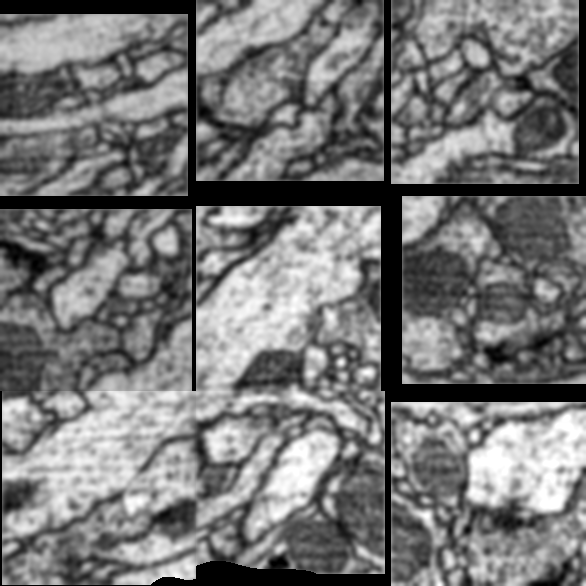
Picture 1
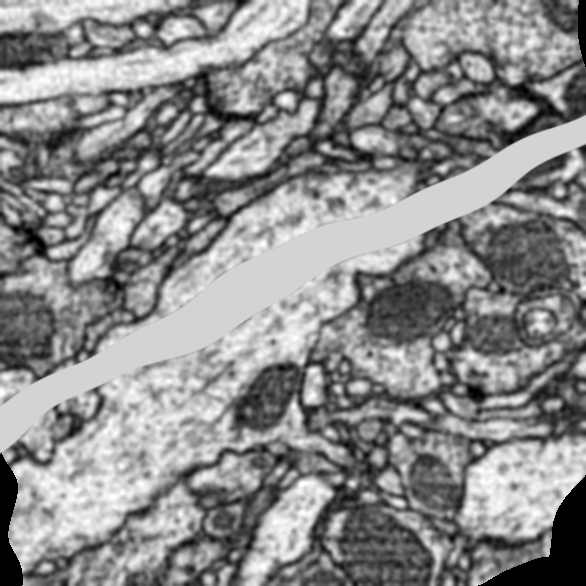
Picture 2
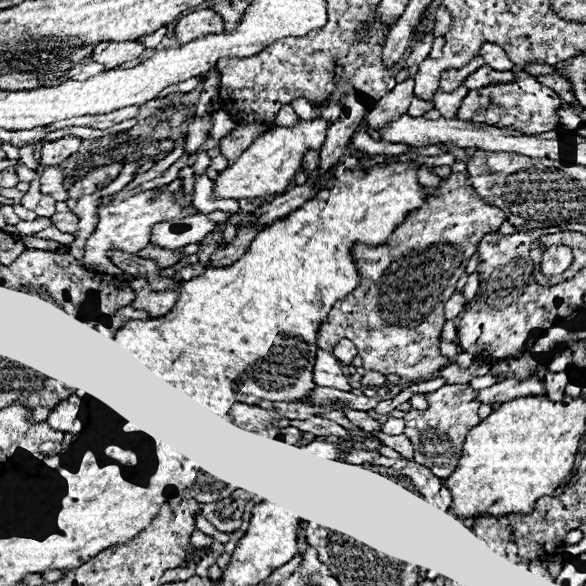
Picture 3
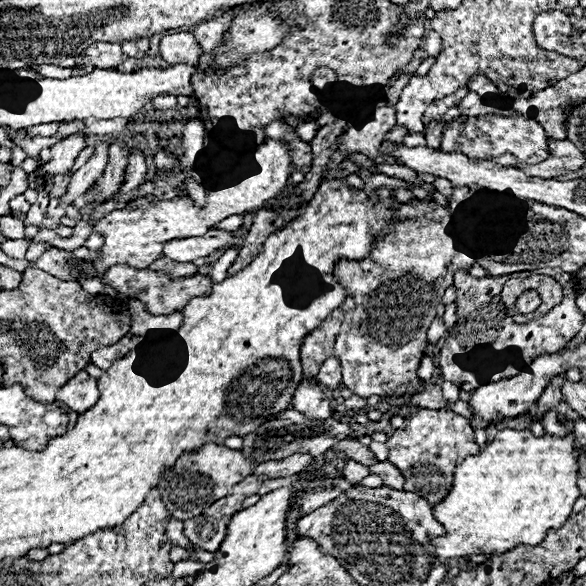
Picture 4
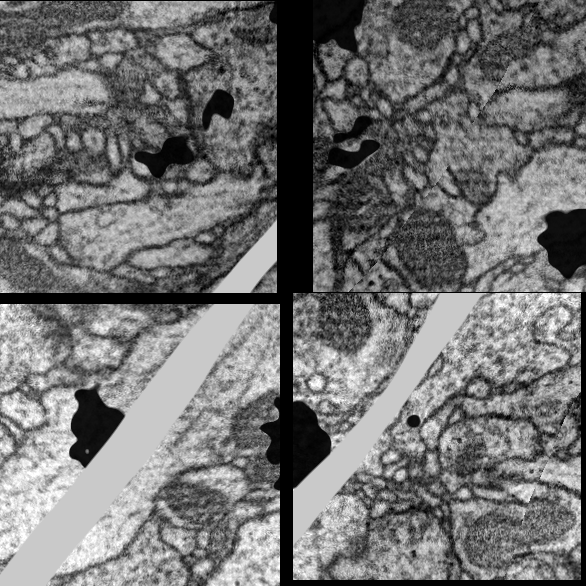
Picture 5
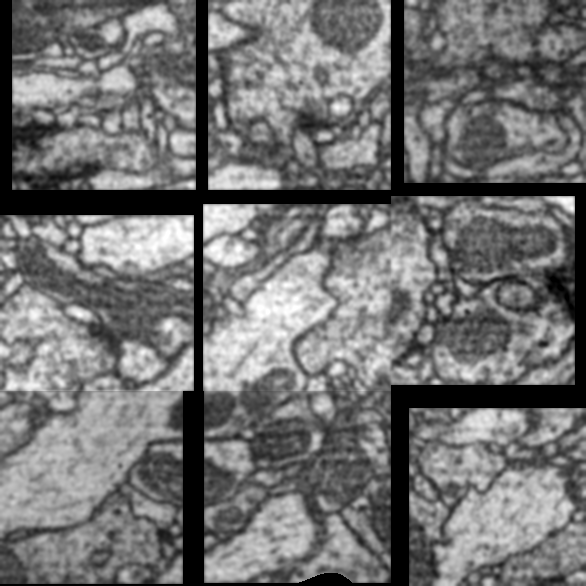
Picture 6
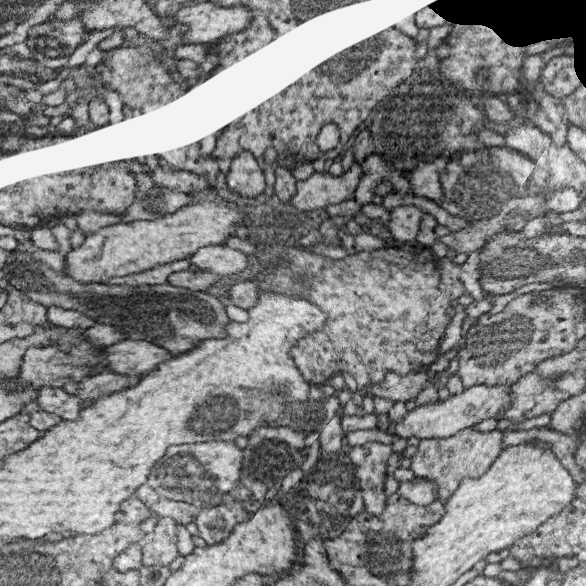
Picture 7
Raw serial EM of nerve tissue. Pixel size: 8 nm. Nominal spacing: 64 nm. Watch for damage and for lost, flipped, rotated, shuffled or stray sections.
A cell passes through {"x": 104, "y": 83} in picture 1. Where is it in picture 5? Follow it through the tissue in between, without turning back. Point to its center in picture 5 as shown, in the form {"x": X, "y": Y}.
{"x": 76, "y": 49}

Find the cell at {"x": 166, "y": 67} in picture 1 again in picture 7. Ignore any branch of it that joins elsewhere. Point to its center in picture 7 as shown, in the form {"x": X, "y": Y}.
{"x": 206, "y": 24}

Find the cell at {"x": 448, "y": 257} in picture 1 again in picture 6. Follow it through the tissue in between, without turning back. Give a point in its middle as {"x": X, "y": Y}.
{"x": 390, "y": 293}

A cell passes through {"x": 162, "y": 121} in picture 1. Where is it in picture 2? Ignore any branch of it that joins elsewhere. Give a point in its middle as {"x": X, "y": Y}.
{"x": 96, "y": 144}

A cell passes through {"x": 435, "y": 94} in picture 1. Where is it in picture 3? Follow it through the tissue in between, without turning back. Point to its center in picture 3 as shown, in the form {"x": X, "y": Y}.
{"x": 484, "y": 76}

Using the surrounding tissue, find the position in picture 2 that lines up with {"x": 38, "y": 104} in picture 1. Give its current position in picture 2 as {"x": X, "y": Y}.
{"x": 55, "y": 59}

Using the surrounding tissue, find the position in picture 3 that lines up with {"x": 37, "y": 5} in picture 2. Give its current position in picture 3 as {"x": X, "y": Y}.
{"x": 53, "y": 35}

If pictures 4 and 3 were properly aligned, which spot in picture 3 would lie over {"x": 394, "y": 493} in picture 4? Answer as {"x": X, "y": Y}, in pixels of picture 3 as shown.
{"x": 407, "y": 461}

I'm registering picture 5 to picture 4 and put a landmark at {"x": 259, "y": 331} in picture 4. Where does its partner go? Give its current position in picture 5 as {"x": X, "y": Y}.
{"x": 264, "y": 370}

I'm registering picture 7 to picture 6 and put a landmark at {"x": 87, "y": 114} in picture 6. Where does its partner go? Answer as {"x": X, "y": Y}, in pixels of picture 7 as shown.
{"x": 56, "y": 123}

